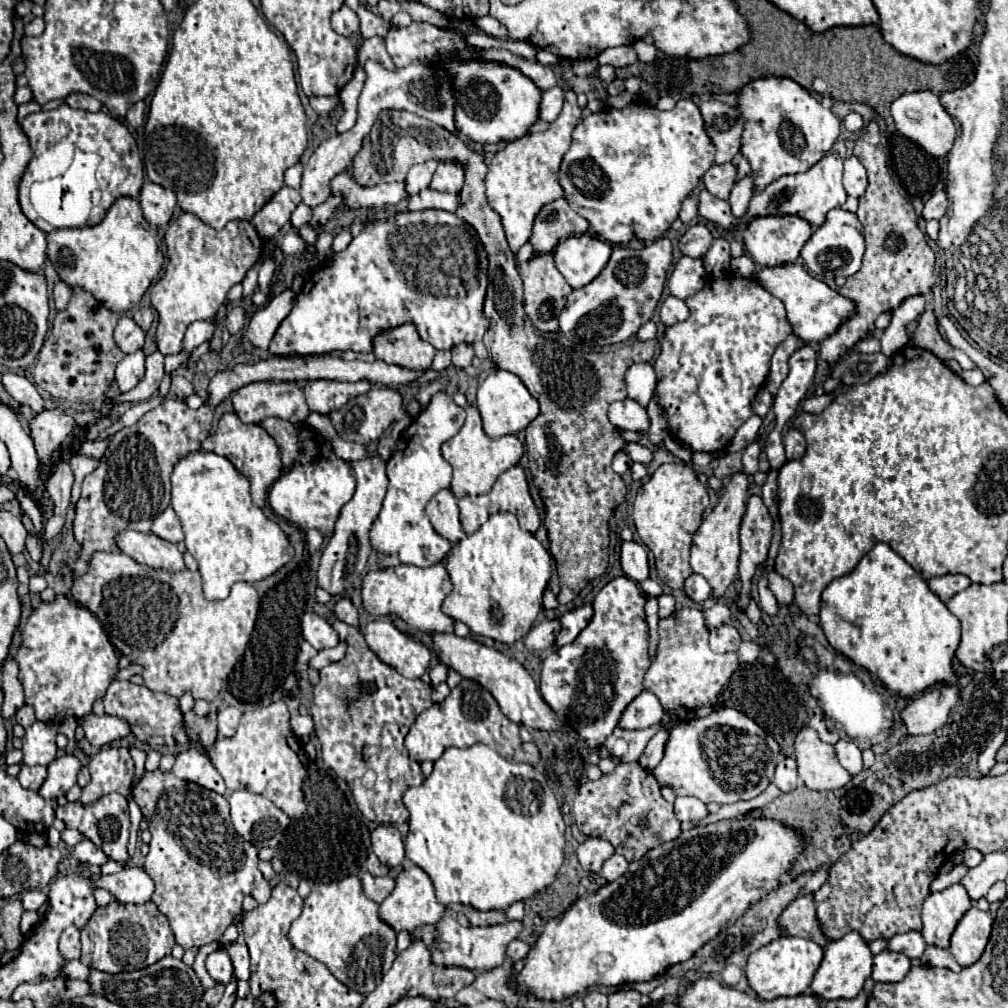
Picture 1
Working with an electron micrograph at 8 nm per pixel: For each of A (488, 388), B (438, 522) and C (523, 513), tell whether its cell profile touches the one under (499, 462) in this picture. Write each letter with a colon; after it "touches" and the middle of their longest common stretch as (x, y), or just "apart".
A: touches (485, 431)
B: touches (452, 492)
C: touches (502, 473)

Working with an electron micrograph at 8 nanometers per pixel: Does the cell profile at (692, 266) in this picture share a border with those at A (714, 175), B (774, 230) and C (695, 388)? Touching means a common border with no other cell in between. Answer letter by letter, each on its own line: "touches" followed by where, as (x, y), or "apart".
A: apart
B: apart
C: touches (696, 291)

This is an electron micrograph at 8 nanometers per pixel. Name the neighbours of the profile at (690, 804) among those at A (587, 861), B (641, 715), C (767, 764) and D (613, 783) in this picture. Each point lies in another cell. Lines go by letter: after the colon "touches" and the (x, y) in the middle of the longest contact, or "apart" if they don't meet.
A: apart
B: apart
C: touches (695, 797)
D: touches (675, 814)

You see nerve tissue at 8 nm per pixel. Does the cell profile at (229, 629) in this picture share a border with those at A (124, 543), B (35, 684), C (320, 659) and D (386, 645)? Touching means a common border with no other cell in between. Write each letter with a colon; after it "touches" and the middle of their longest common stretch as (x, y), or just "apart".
A: touches (150, 565)
B: touches (97, 619)
C: apart
D: apart

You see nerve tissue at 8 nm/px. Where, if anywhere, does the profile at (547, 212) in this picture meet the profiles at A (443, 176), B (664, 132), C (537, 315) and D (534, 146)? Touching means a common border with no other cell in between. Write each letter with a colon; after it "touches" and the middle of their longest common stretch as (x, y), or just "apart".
A: apart
B: touches (578, 213)
C: touches (544, 253)
D: touches (537, 215)

